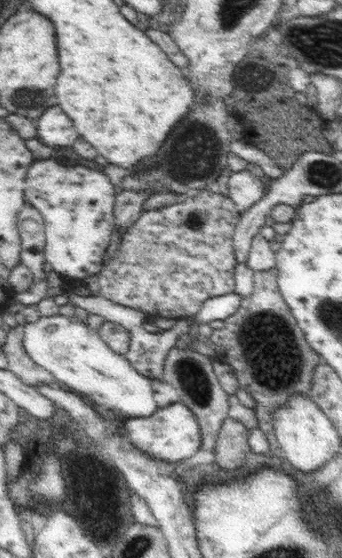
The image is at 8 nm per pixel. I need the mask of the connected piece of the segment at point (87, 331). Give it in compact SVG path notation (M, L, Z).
M61 315L40 317L36 322L23 326L23 347L32 365L40 365L50 371L58 383L65 384L80 395L86 396L92 402L106 406L108 409L117 408L126 418L147 417L158 408L152 391L152 381L138 373L128 362L125 355L114 352L99 336L98 332L90 329L87 324L72 322L72 318Z

